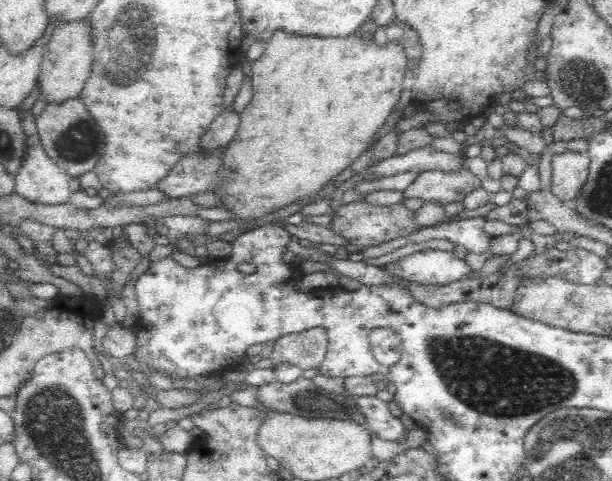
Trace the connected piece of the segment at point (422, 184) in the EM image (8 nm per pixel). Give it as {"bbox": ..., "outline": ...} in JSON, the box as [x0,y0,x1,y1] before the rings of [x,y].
{"bbox":[403,144,481,204],"outline":[[[460,144],[460,155],[463,160],[462,167],[458,170],[426,170],[418,173],[406,190],[403,190],[404,198],[420,198],[422,202],[437,200],[440,204],[458,202],[472,192],[474,188],[481,186],[481,179],[476,177],[466,166],[466,151],[468,144]]]}

